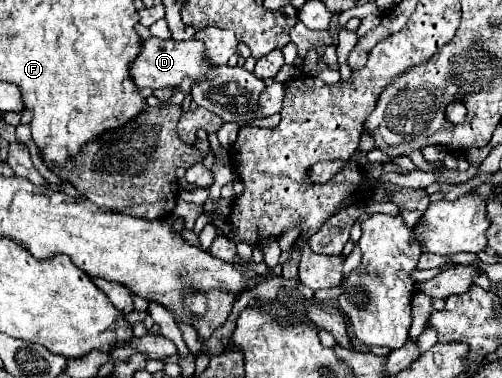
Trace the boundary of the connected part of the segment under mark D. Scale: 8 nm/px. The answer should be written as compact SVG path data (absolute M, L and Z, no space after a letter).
M150 37L150 39L144 41L142 53L134 61L130 73L134 77L134 83L140 89L144 89L144 87L150 87L150 89L166 89L166 87L172 87L172 89L176 89L182 83L182 79L190 77L192 81L198 81L198 79L206 77L212 69L214 69L214 65L206 59L202 41L190 39L190 41L180 41L178 43L178 41L172 41L172 39L162 41L162 39Z

